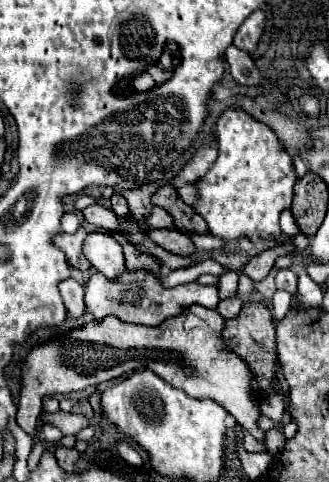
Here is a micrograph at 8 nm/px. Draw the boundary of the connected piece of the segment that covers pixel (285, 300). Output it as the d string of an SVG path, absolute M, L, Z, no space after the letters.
M276 290L274 300L272 300L272 314L276 320L282 320L282 316L286 316L286 312L290 312L290 302L292 302L292 294L284 292L284 290Z

